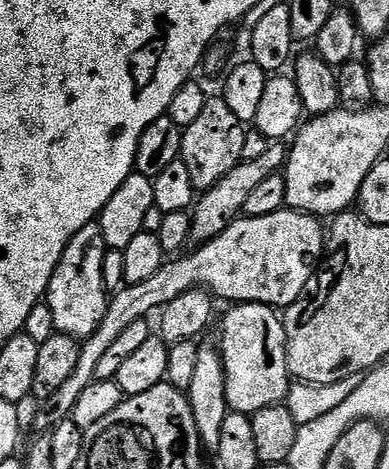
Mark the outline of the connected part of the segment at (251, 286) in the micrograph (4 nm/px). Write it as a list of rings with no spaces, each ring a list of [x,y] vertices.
[[[288,208],[276,210],[267,216],[242,216],[218,238],[200,243],[194,249],[197,250],[194,254],[174,257],[143,284],[125,286],[116,291],[109,299],[109,307],[99,328],[95,328],[93,335],[81,342],[79,365],[75,367],[75,372],[56,390],[55,396],[40,403],[36,429],[41,432],[52,431],[58,422],[70,417],[83,388],[94,382],[95,367],[103,357],[103,352],[111,348],[123,328],[148,319],[153,309],[156,311],[171,304],[175,296],[183,296],[188,290],[203,290],[212,294],[214,299],[226,298],[229,304],[258,302],[260,306],[274,308],[292,306],[310,289],[308,286],[313,278],[313,269],[319,266],[327,250],[326,231],[317,222],[320,221],[312,214],[302,214],[300,210]]]

